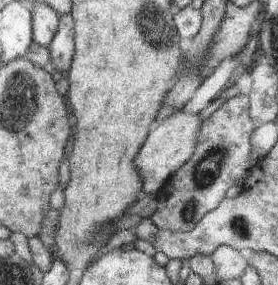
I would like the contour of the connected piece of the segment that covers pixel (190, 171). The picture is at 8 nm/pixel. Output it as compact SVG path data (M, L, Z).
M238 94L228 98L218 110L201 122L191 159L171 176L159 192L158 210L150 216L150 222L157 229L190 232L206 213L218 208L226 196L226 190L235 184L236 179L244 179L255 165L250 158L250 136L255 126L249 115L248 103L248 95Z

